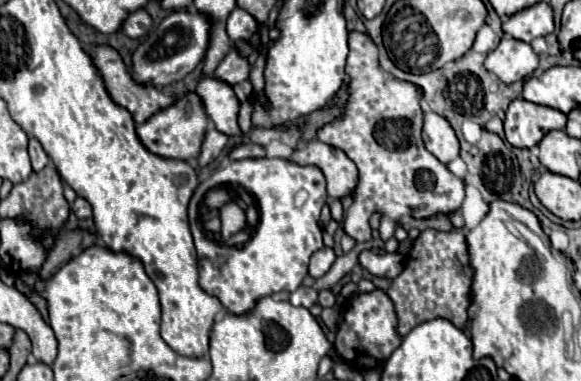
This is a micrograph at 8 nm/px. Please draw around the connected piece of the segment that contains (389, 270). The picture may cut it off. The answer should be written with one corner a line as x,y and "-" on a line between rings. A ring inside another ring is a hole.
363,251
359,255
359,263
367,269
373,277
387,277
393,279
403,271
405,257
399,253
377,253
377,251

